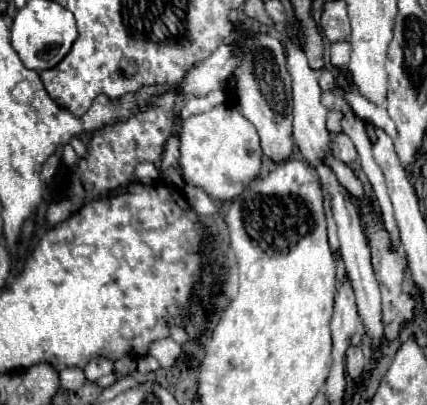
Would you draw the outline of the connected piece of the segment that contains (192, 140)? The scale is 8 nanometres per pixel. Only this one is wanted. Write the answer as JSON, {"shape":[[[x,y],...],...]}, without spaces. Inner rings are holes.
{"shape":[[[226,104],[197,116],[189,116],[181,124],[181,172],[183,180],[201,188],[215,200],[231,200],[241,194],[261,172],[261,146],[255,126]]]}

